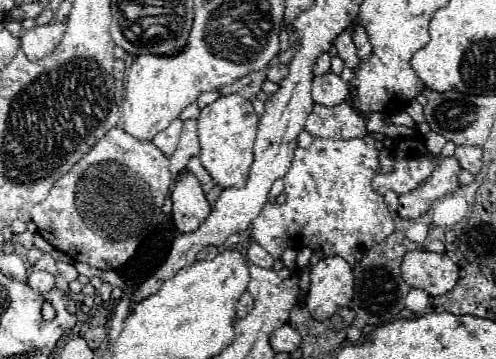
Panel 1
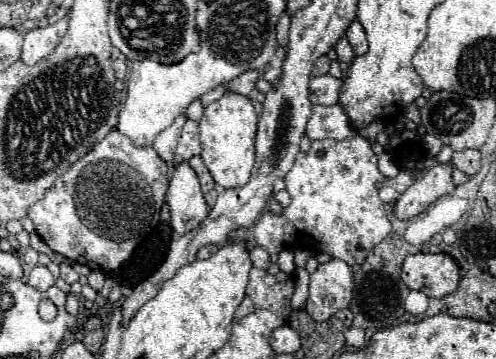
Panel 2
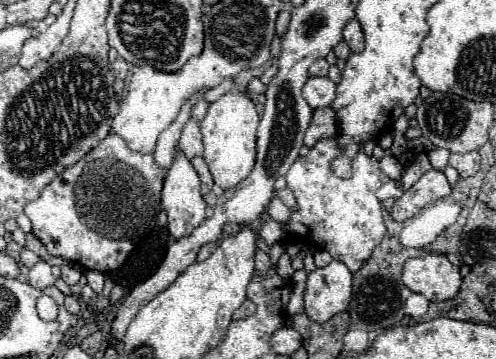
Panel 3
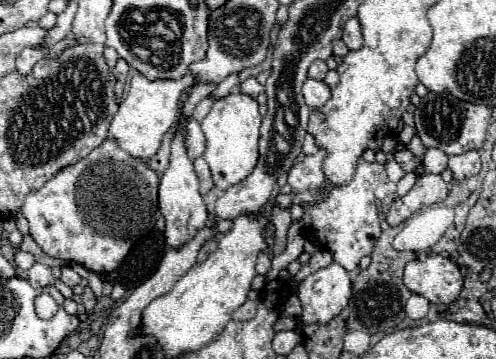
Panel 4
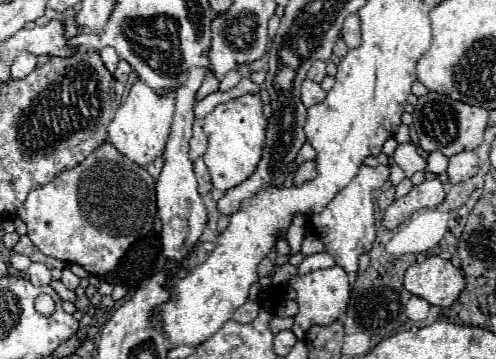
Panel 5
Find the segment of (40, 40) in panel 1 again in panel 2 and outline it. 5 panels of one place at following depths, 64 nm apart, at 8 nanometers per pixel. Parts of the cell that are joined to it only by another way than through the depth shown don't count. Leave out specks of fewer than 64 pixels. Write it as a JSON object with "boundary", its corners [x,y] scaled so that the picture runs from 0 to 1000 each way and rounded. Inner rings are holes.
{"boundary":[[[125,50],[113,67],[97,67],[89,78],[69,78],[48,95],[48,128],[44,128],[44,167],[48,178],[65,184],[77,167],[101,156],[109,134],[121,123],[125,100],[137,84],[137,56]]]}

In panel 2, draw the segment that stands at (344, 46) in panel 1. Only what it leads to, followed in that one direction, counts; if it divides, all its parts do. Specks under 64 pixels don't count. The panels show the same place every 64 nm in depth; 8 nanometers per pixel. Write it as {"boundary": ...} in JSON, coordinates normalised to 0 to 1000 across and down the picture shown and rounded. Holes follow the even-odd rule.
{"boundary":[[[690,100],[690,106],[677,117],[673,134],[677,134],[677,150],[681,150],[681,167],[685,167],[685,173],[706,178],[706,173],[714,167],[714,145],[710,145],[710,128],[706,128],[706,117],[702,117],[698,100]]]}

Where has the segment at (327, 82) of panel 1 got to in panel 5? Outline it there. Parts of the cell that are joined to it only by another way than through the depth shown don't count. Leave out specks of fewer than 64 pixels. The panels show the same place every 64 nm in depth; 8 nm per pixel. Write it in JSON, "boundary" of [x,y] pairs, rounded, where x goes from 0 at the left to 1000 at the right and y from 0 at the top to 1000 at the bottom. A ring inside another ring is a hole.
{"boundary":[[[613,223],[609,228],[609,284],[617,295],[633,295],[641,284],[649,284],[657,273],[657,256],[645,245],[641,228],[629,228],[629,223]]]}

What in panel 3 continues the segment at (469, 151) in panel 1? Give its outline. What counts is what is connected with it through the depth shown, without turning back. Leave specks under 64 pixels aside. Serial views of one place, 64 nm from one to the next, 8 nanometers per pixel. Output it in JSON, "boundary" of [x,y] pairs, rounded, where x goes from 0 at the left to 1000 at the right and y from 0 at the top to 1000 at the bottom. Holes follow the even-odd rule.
{"boundary":[[[964,423],[911,429],[907,457],[927,479],[931,496],[944,496],[944,490],[956,490],[968,474],[968,435],[964,435]]]}

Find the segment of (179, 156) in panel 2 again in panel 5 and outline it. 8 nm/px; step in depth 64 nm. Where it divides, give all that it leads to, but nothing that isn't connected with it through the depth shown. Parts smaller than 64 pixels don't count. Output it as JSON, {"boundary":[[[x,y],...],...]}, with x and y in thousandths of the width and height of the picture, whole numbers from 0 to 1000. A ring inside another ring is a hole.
{"boundary":[[[391,340],[387,362],[391,362],[391,373],[387,373],[387,384],[383,384],[383,440],[395,446],[395,440],[403,440],[403,435],[415,423],[419,390],[415,390],[415,379],[411,379],[411,368],[407,368],[403,340]]]}

